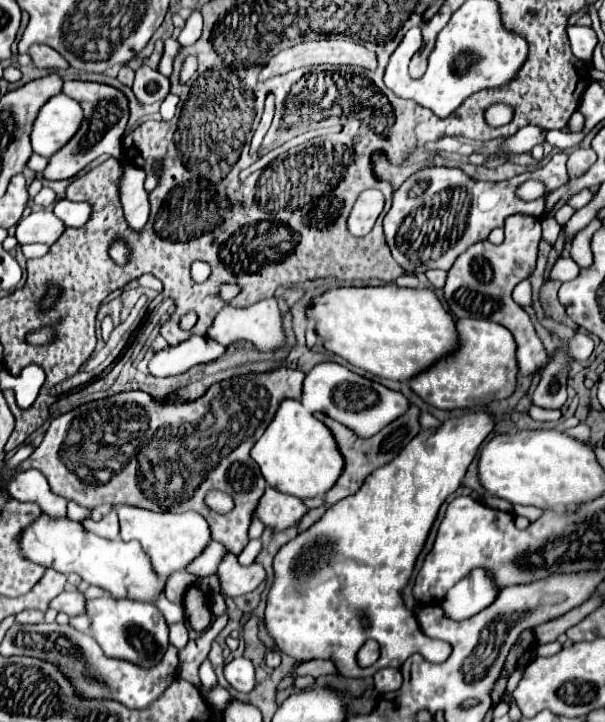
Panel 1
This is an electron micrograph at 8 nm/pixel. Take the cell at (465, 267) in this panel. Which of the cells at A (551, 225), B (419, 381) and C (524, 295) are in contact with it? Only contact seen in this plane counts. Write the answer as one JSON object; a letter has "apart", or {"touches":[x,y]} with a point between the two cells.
{"A":{"touches":[541,230]},"B":{"touches":[504,327]},"C":{"touches":[512,292]}}

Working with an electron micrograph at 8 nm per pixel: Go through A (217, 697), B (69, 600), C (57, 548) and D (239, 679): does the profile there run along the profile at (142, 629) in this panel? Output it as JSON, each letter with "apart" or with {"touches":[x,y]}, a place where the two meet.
{"A":"apart","B":{"touches":[84,604]},"C":{"touches":[126,597]},"D":"apart"}

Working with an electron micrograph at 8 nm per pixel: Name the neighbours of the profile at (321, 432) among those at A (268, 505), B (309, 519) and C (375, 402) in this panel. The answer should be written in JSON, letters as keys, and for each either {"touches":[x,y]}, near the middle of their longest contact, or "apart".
{"A":{"touches":[284,492]},"B":{"touches":[337,448]},"C":{"touches":[306,408]}}

